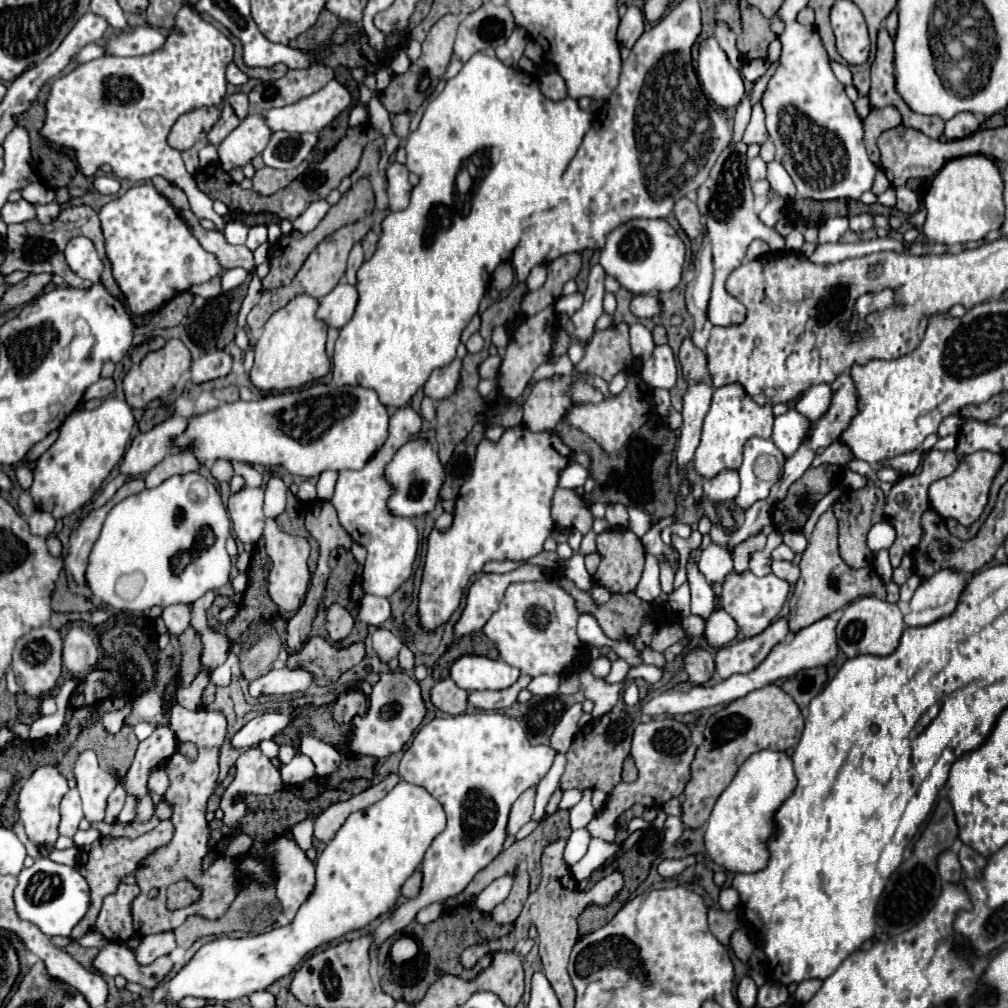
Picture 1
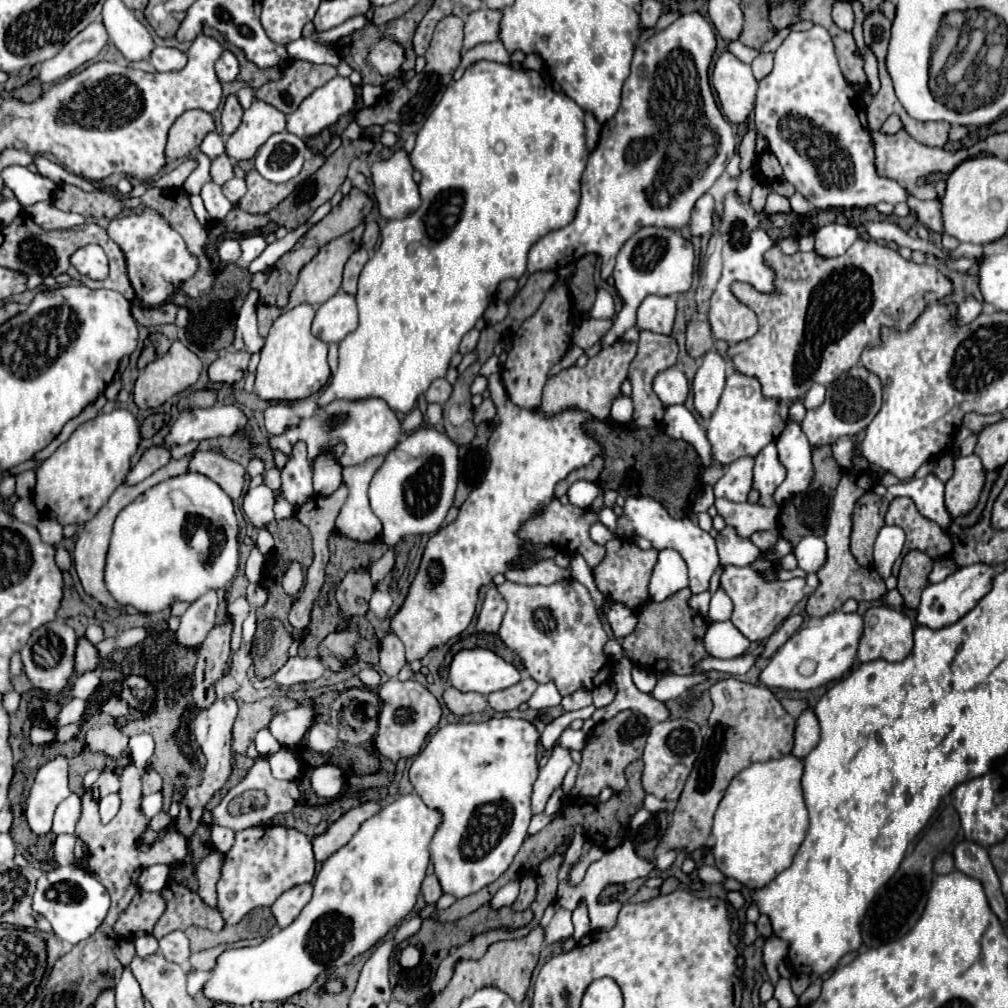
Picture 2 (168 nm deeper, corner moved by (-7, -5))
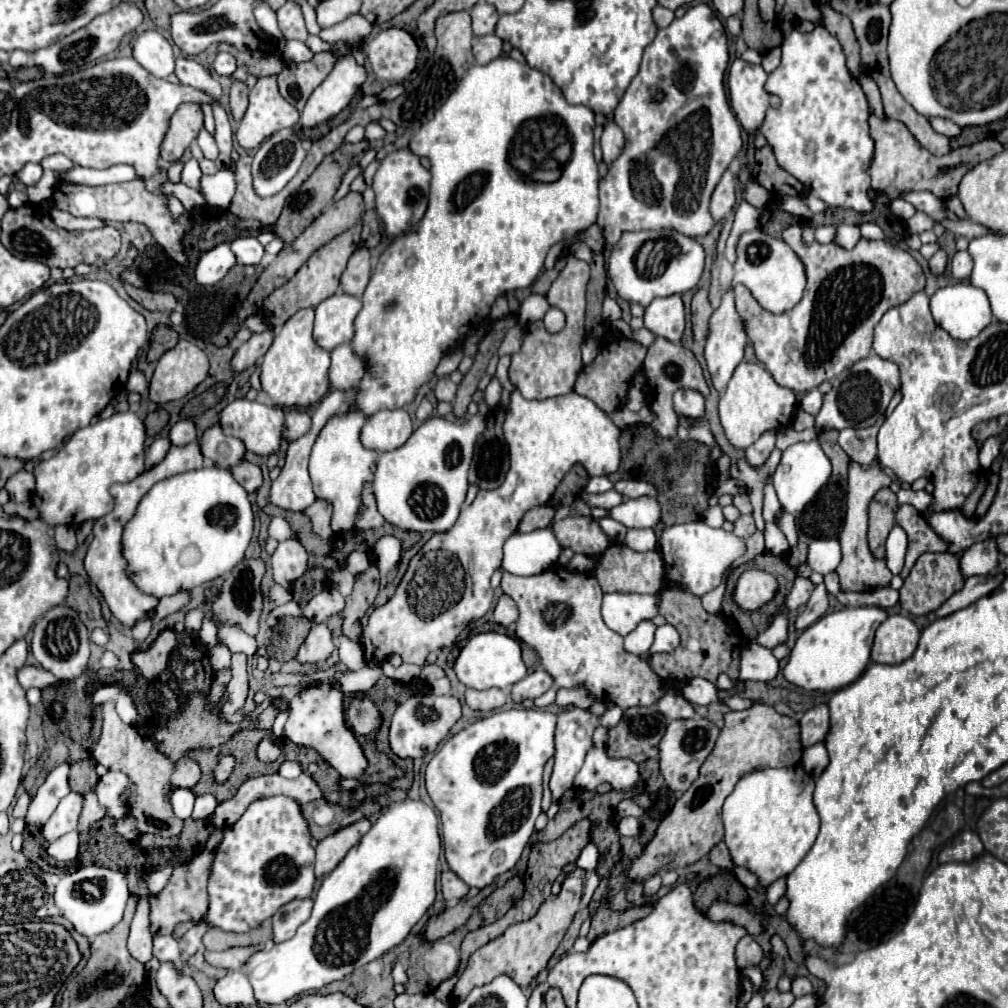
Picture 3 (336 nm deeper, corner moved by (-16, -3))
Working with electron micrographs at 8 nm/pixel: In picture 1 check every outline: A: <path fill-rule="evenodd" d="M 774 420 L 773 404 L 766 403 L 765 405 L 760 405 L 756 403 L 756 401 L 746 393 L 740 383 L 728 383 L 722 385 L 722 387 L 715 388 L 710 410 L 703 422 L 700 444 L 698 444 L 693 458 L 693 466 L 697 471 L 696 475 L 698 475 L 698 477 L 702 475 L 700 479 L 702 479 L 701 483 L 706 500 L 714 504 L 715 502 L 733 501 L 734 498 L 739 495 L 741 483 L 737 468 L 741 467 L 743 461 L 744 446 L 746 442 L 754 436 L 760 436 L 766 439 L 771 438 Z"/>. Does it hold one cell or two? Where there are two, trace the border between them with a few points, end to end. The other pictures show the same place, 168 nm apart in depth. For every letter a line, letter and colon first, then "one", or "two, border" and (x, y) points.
A: two, border (736, 469), (724, 468), (715, 475), (702, 480)

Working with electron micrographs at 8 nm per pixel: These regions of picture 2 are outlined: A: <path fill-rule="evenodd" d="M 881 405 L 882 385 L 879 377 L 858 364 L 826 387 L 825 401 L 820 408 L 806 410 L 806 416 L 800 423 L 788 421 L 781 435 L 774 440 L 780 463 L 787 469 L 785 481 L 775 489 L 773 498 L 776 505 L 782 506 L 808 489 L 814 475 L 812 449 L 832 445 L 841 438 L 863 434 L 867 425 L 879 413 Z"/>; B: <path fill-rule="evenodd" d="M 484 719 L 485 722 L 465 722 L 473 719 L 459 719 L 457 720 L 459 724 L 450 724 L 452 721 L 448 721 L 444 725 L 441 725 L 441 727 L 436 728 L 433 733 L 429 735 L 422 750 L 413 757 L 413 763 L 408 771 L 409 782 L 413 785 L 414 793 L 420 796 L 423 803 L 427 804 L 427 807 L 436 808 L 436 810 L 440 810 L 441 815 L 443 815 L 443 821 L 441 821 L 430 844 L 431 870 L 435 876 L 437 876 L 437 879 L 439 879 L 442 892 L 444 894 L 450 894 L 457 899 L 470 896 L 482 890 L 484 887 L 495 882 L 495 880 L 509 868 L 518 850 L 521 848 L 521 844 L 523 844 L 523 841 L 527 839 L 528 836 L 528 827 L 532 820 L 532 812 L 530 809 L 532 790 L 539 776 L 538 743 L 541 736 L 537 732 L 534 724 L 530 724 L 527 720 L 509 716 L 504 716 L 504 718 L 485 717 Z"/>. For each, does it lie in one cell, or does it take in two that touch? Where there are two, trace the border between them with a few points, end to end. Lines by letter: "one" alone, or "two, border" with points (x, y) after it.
A: two, border (800, 423), (802, 432), (812, 448)
B: one

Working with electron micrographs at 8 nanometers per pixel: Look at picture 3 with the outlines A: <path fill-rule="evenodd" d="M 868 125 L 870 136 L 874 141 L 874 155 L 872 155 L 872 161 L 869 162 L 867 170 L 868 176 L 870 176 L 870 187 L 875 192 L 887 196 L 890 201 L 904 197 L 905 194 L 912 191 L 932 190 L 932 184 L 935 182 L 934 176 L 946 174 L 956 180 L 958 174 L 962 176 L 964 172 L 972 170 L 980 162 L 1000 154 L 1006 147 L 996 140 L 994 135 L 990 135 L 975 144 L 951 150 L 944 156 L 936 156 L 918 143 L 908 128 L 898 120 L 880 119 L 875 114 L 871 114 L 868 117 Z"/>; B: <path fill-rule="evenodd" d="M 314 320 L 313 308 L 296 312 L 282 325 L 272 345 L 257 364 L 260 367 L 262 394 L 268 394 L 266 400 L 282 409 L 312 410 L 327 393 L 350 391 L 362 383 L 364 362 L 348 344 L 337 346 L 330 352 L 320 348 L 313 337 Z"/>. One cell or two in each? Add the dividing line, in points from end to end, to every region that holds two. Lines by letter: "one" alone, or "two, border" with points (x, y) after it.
A: one
B: two, border (329, 352), (330, 363), (327, 369), (329, 391)

